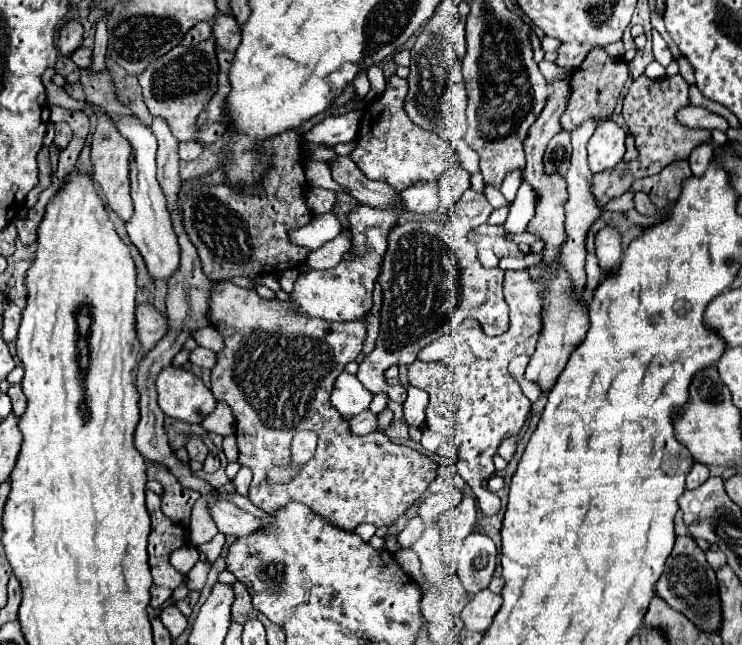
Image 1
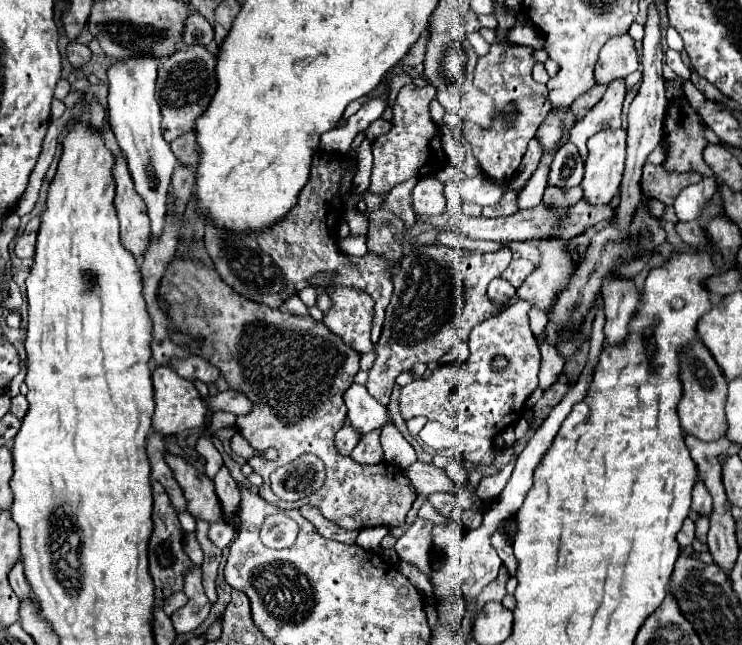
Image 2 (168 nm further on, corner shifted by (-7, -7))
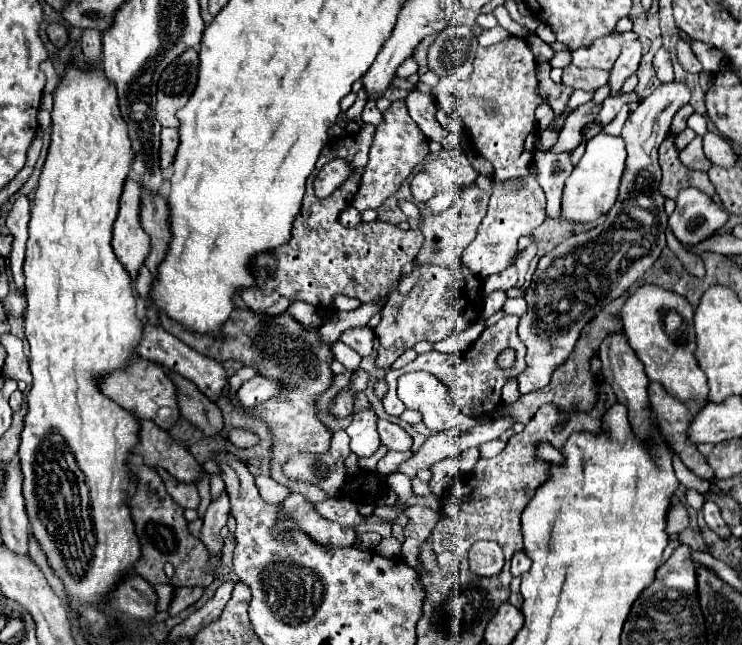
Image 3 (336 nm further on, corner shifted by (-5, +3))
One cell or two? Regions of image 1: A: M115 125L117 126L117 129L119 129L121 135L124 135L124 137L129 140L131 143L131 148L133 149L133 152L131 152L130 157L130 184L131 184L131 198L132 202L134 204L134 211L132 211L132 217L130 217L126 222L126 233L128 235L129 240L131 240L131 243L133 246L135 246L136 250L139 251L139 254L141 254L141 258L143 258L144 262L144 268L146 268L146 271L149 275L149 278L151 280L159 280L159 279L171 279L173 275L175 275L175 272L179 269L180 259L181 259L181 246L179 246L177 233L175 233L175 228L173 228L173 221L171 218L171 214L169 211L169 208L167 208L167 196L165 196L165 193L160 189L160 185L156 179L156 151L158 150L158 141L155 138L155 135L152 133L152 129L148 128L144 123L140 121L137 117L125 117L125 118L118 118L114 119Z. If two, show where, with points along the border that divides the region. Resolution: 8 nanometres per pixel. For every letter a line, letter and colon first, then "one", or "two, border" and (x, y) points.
A: one

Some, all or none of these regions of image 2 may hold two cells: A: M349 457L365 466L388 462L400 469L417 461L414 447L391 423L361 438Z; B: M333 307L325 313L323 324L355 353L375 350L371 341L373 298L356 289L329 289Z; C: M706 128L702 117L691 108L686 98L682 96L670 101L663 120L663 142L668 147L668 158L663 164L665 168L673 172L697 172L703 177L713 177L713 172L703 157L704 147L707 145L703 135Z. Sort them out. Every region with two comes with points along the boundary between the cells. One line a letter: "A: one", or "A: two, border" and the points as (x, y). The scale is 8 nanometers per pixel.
A: two, border (381, 429), (378, 436), (385, 461)
B: one
C: one

